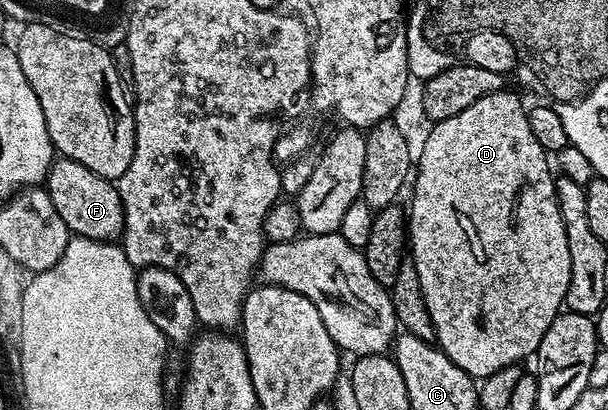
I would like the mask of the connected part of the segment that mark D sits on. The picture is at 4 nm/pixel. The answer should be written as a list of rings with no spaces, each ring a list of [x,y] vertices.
[[[504,89],[498,94],[483,96],[483,100],[475,100],[471,108],[463,108],[459,116],[451,116],[432,127],[433,131],[421,146],[421,159],[415,162],[415,177],[411,182],[413,203],[407,206],[407,250],[415,264],[415,272],[419,272],[419,284],[423,287],[423,300],[427,300],[427,312],[431,312],[436,345],[475,380],[491,376],[491,372],[499,372],[499,368],[524,363],[524,358],[532,359],[543,336],[547,336],[547,328],[551,328],[558,314],[562,313],[567,288],[571,284],[571,248],[567,248],[567,232],[557,203],[555,174],[547,152],[531,133],[526,103],[521,103],[509,93],[508,89]]]

